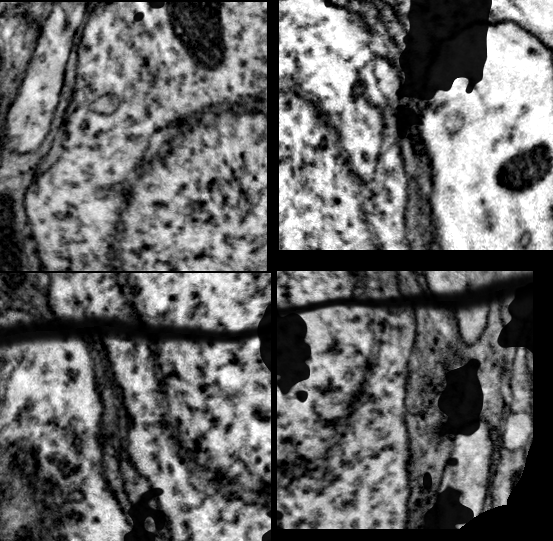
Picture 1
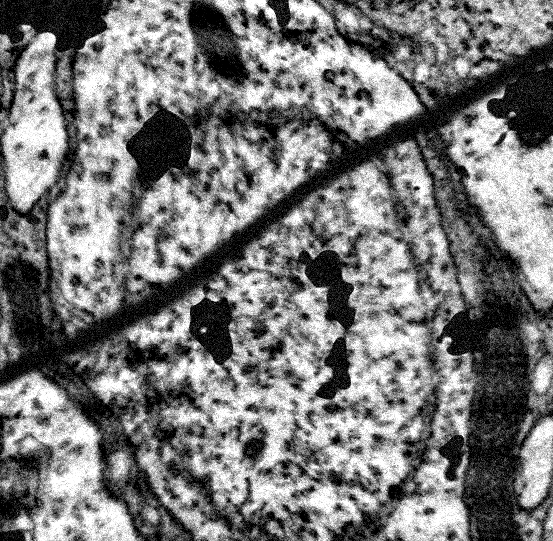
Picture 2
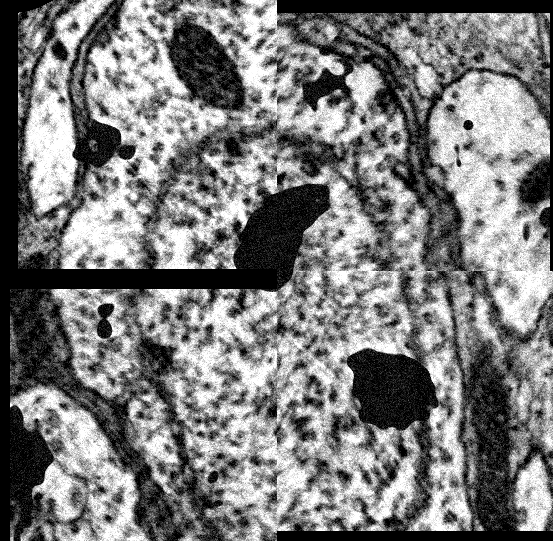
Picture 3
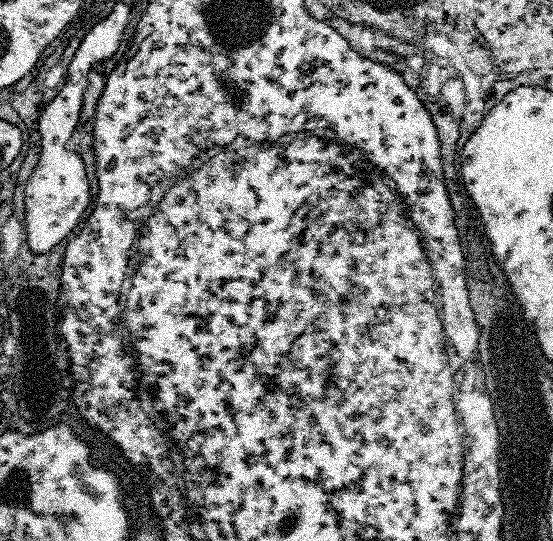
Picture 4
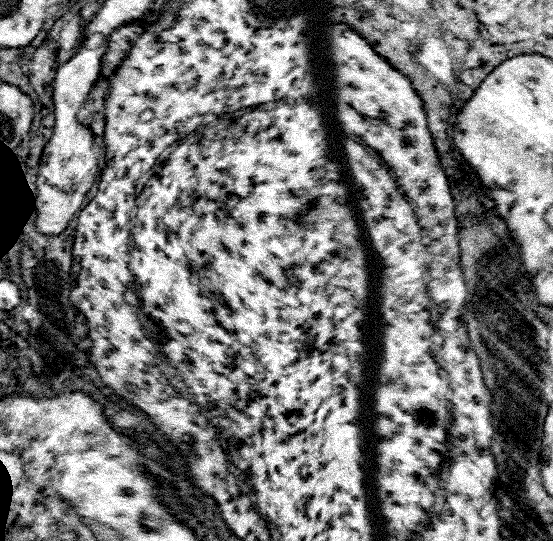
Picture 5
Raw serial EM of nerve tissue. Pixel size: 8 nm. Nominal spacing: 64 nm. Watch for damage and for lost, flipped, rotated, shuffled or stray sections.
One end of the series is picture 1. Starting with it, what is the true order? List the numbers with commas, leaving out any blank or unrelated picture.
1, 3, 2, 4, 5

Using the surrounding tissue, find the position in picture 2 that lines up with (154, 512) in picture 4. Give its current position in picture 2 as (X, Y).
(121, 447)

